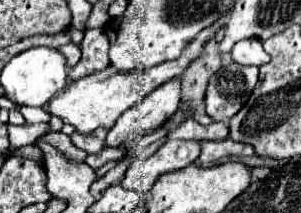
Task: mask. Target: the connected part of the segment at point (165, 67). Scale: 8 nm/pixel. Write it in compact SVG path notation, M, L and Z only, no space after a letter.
M218 22L218 26L210 26L210 30L204 30L202 34L198 34L198 42L192 42L190 48L186 48L186 54L182 54L182 58L178 60L172 60L172 62L162 62L154 68L148 68L148 70L140 70L140 72L116 72L114 68L106 68L102 72L94 72L82 80L74 80L62 94L58 94L54 100L50 100L48 104L48 112L50 114L56 114L60 116L64 122L76 126L78 132L82 134L88 134L88 132L94 132L96 128L100 126L106 126L106 128L112 128L114 122L134 104L138 104L146 94L150 94L154 88L162 86L162 82L168 82L170 78L178 76L184 72L184 68L188 66L190 60L196 60L200 54L202 54L202 48L204 48L204 42L210 40L216 30L224 24Z

